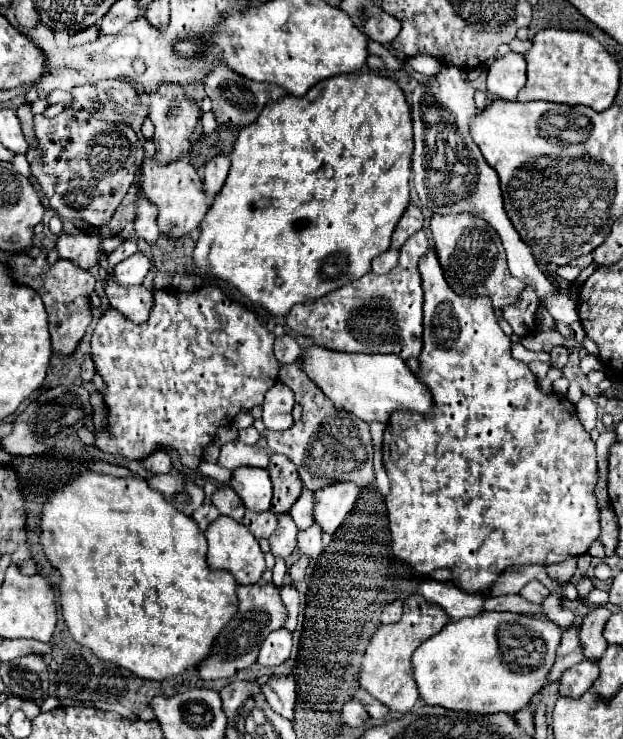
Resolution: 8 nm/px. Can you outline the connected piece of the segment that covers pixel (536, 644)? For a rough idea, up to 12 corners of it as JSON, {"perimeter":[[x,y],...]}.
{"perimeter":[[479,613],[421,643],[419,697],[515,713],[543,689],[561,629]]}

